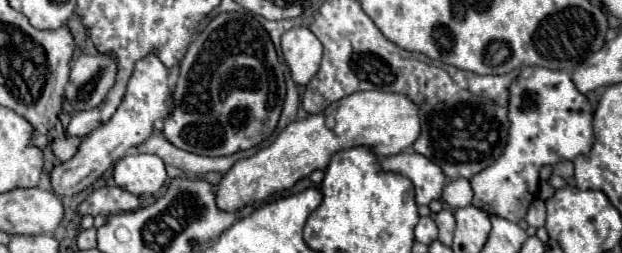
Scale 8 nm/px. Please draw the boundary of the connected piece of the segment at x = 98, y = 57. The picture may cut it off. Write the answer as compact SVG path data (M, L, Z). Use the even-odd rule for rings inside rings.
M111 53L79 55L71 67L71 79L65 89L67 101L77 109L97 107L115 83L117 65Z

